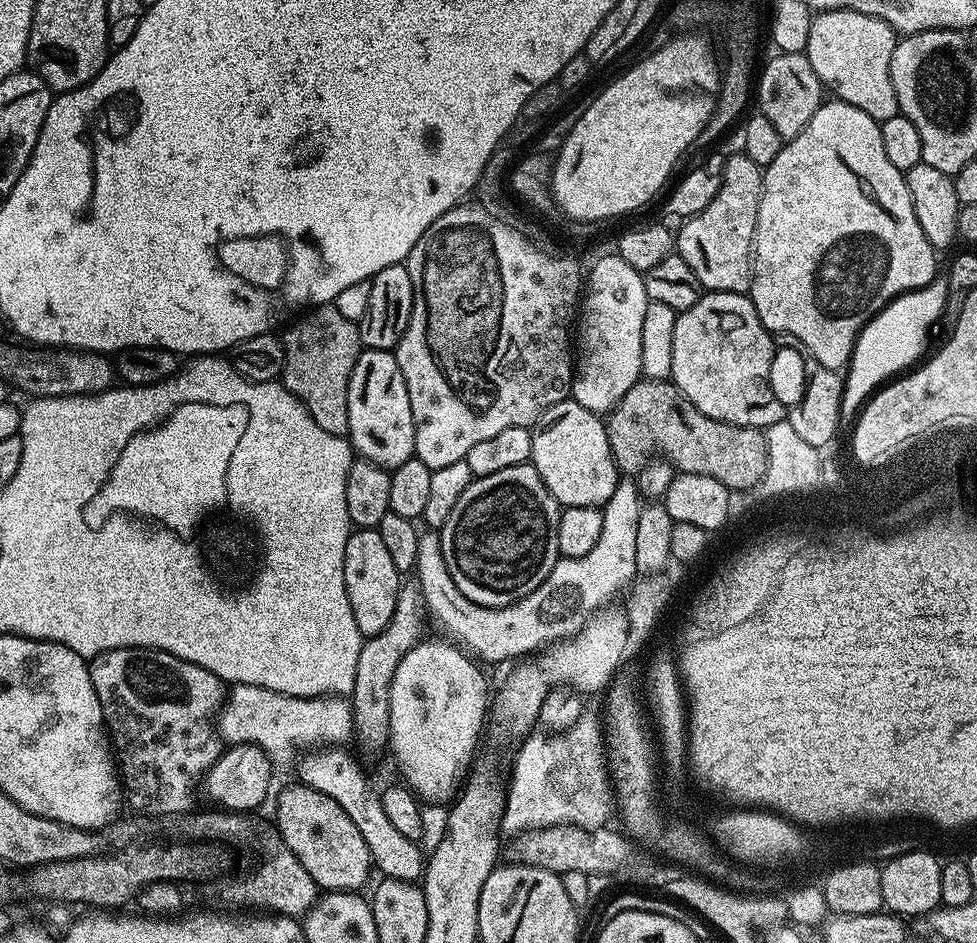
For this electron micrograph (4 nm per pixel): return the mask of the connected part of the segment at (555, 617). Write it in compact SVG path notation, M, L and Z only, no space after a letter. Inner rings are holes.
M623 472L617 477L614 494L602 506L602 531L590 553L584 554L582 558L560 557L546 580L536 590L531 591L526 598L518 599L504 608L486 608L470 602L458 590L458 586L454 584L454 580L450 576L449 567L446 566L446 560L442 557L439 531L421 531L415 558L414 580L427 611L429 608L452 633L478 652L479 659L484 658L488 662L502 662L526 654L546 642L550 644L574 634L584 622L586 615L598 610L606 602L604 601L606 598L610 597L618 588L631 583L636 575L635 539L638 536L638 514L642 507L636 477L637 475L633 472Z

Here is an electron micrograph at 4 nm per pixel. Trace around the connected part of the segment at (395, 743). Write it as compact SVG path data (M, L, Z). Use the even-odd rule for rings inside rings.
M430 640L426 644L415 644L406 658L398 662L398 670L394 670L394 682L390 686L390 756L396 759L404 775L403 783L421 801L429 800L432 804L451 801L463 785L470 765L477 759L476 747L482 744L486 717L490 712L490 688L488 692L488 680L479 668L480 664L472 660L450 644L438 644Z

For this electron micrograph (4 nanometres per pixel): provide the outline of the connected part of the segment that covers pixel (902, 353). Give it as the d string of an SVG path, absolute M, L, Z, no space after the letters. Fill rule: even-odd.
M937 278L925 288L917 288L915 292L905 292L904 295L897 296L860 332L856 340L858 356L888 356L886 360L892 360L890 370L893 378L896 366L911 369L925 355L923 352L928 344L928 331L931 328L933 331L934 325L944 315L947 293L947 279Z

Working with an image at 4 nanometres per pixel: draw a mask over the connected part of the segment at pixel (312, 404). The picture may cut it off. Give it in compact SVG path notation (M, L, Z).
M316 306L301 316L304 317L282 336L286 354L282 382L303 402L322 430L347 437L347 391L350 390L351 372L362 351L357 321L338 314L335 306Z

